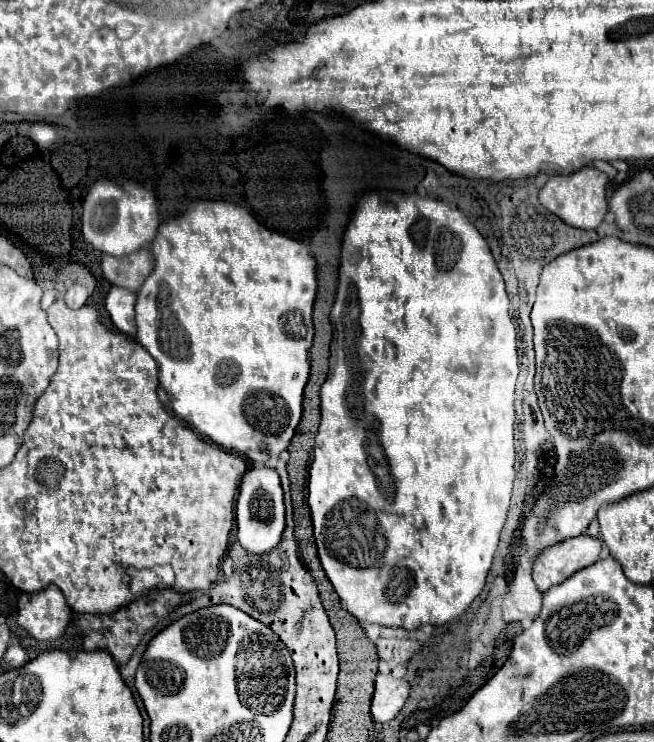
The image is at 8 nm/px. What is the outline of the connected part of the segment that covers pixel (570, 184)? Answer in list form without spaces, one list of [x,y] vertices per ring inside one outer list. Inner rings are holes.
[[[584,167],[572,175],[552,175],[540,191],[540,203],[570,227],[596,229],[602,223],[604,215],[608,213],[606,183],[608,183],[606,173],[600,173],[594,167]]]

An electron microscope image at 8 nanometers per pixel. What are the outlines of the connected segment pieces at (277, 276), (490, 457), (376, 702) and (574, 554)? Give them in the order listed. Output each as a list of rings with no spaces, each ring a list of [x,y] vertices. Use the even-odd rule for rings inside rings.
[[[194,201],[188,209],[188,213],[180,215],[178,219],[168,219],[160,225],[156,241],[150,245],[152,255],[156,259],[152,275],[144,281],[142,289],[138,291],[136,301],[136,325],[138,325],[138,341],[148,349],[148,353],[158,363],[158,381],[160,387],[170,395],[170,405],[174,413],[188,421],[196,431],[210,437],[214,443],[226,449],[234,449],[242,455],[246,455],[254,463],[268,465],[274,461],[282,451],[288,449],[296,425],[302,417],[302,397],[304,387],[308,383],[310,375],[310,347],[314,337],[314,325],[312,325],[312,305],[316,297],[316,259],[310,253],[310,249],[292,237],[286,237],[282,233],[270,231],[262,223],[258,223],[244,207],[228,201]]]
[[[376,191],[360,197],[342,241],[342,263],[336,301],[330,321],[334,323],[332,355],[328,379],[322,385],[322,423],[316,435],[314,463],[310,469],[310,515],[318,559],[344,609],[358,621],[378,623],[384,627],[404,627],[408,631],[420,625],[444,625],[462,615],[478,597],[490,569],[498,537],[506,521],[506,511],[514,481],[514,387],[518,377],[516,329],[508,315],[508,295],[504,279],[496,267],[488,243],[466,219],[460,209],[448,207],[444,201],[394,193],[394,203],[380,201]]]
[[[376,675],[372,705],[370,705],[372,721],[374,723],[392,721],[404,707],[408,695],[410,695],[410,685],[406,679],[398,679],[392,675]]]
[[[582,533],[578,537],[566,539],[560,545],[546,549],[532,569],[532,579],[540,593],[562,583],[566,577],[598,561],[600,541]]]

